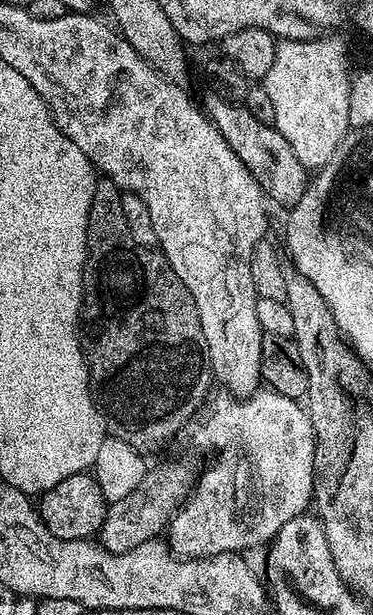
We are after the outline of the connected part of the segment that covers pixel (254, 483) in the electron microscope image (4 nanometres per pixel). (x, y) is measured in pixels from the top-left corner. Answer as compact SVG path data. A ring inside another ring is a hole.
M259 389L254 394L245 397L235 397L229 393L222 393L219 399L212 399L199 410L196 418L193 420L192 427L198 430L194 435L195 445L202 451L215 451L214 460L211 461L210 468L199 479L197 476L196 482L187 495L185 503L178 508L178 512L170 518L168 524L168 536L170 535L168 546L180 559L211 559L214 555L249 553L261 548L263 545L269 544L273 540L274 534L285 523L290 521L292 517L303 514L311 506L314 498L314 434L312 433L312 421L309 414L302 412L301 415L300 412L294 411L291 415L274 415L284 406L283 397L280 393L269 389Z

